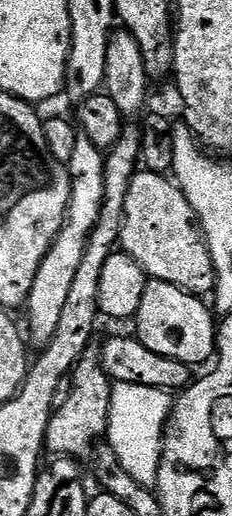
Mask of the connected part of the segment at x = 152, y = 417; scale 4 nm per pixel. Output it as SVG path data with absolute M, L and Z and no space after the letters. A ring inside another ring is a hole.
M114 383L112 386L108 442L116 457L120 457L120 465L124 465L124 469L145 487L153 488L158 482L162 437L166 434L166 420L171 410L172 395L169 391L127 383Z

